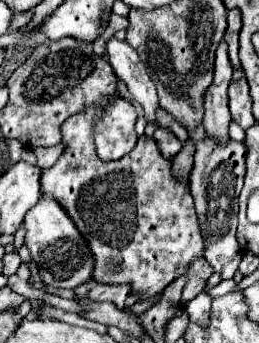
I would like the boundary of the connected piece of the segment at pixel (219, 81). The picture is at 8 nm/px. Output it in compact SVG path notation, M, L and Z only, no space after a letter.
M221 41L215 57L215 77L205 95L205 115L203 115L203 125L207 135L213 135L221 141L229 139L227 129L231 123L231 113L227 105L227 87L231 75L233 75L233 67L227 57L227 43Z

